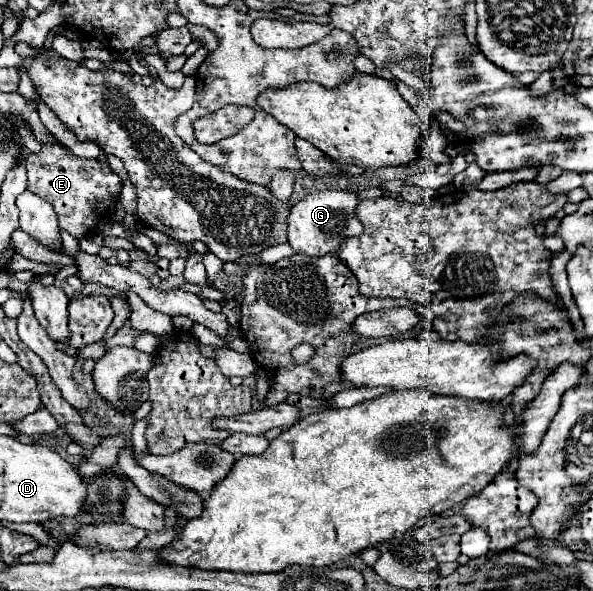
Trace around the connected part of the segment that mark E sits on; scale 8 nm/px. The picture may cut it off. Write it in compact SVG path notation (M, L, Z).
M49 136L49 142L43 142L39 152L27 156L25 168L29 176L27 190L41 196L55 208L59 226L73 238L79 240L85 234L97 232L99 224L113 220L115 196L121 194L123 182L107 162L101 164L99 160L79 158L65 144L55 140L55 136Z

